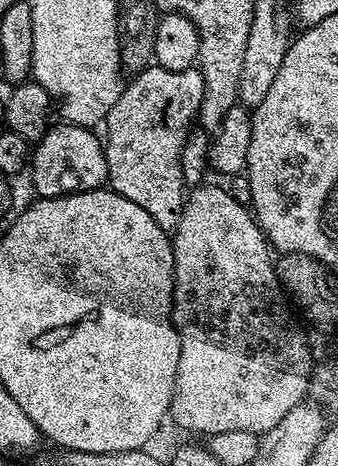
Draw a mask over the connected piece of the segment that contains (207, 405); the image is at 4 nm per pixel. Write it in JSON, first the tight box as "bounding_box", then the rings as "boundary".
{"bounding_box":[169,184,316,436],"boundary":[[[203,184],[193,187],[185,195],[182,203],[182,219],[178,227],[172,232],[172,245],[174,247],[174,326],[178,329],[180,340],[180,364],[176,367],[176,388],[172,392],[172,404],[169,417],[182,430],[191,430],[194,434],[209,436],[216,432],[239,431],[250,432],[259,436],[267,434],[292,408],[296,408],[301,402],[307,401],[309,395],[309,380],[313,374],[316,356],[310,351],[310,342],[302,331],[303,323],[296,319],[295,311],[280,285],[275,270],[275,255],[272,247],[262,233],[262,227],[258,225],[253,213],[244,203],[238,203],[225,185],[210,186]]]}

